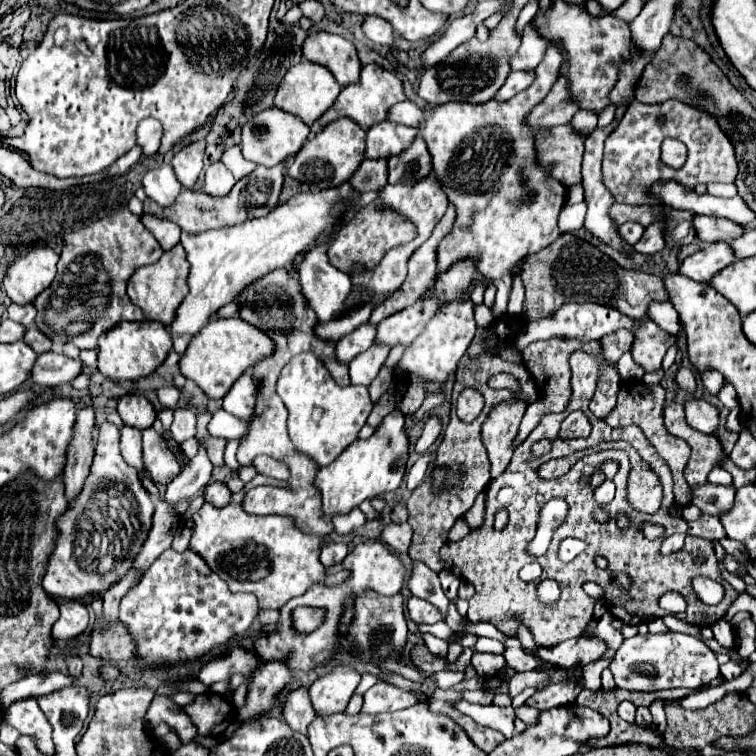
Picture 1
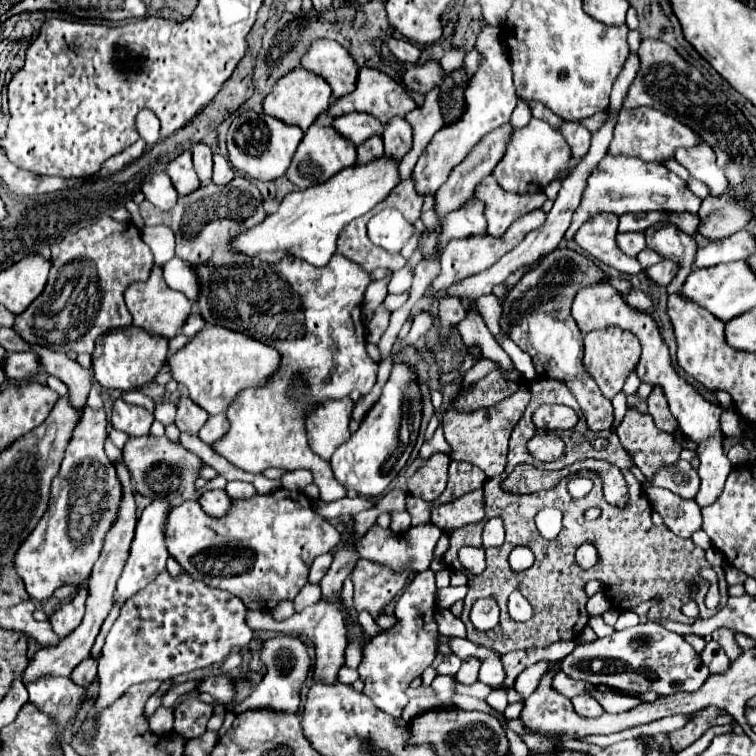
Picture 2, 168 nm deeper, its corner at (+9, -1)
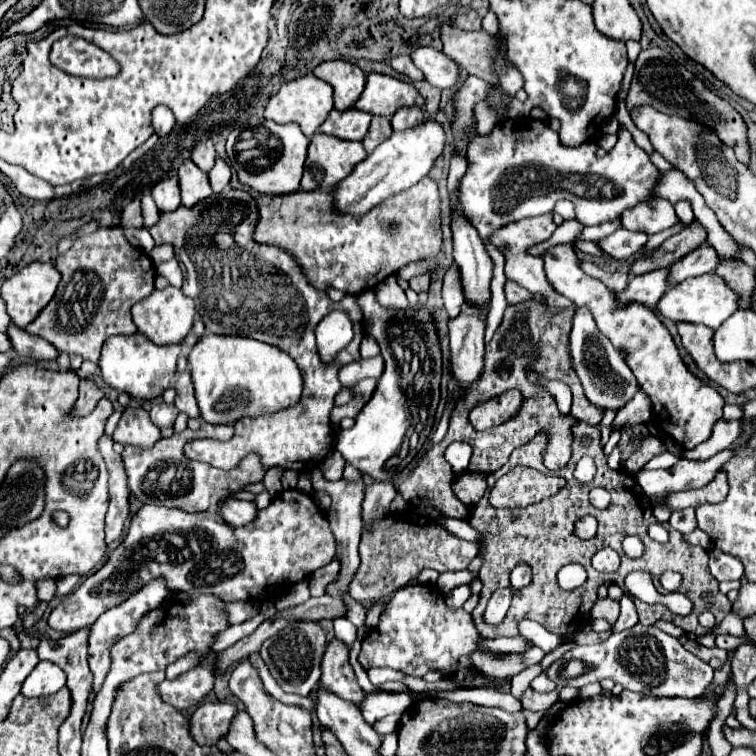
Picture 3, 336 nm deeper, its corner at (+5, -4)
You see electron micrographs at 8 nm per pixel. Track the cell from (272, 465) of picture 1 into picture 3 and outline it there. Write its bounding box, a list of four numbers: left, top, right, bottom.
[310,469,364,601]

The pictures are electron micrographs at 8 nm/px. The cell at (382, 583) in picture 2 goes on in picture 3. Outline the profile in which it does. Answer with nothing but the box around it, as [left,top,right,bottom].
[350,511,478,601]

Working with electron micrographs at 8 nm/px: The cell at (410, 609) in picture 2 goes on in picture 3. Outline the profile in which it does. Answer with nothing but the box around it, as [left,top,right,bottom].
[358,583,484,687]

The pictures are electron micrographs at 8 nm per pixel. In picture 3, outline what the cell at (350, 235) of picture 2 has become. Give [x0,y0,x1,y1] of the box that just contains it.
[254,177,442,295]

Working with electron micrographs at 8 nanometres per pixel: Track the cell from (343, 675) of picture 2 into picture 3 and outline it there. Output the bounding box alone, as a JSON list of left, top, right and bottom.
[333,618,357,650]

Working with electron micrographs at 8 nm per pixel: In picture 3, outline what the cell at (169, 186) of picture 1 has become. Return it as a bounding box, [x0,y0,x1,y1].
[152,177,180,211]

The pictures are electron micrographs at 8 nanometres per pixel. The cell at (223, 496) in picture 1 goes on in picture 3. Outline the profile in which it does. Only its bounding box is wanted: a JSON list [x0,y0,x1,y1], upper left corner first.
[216,497,258,527]

